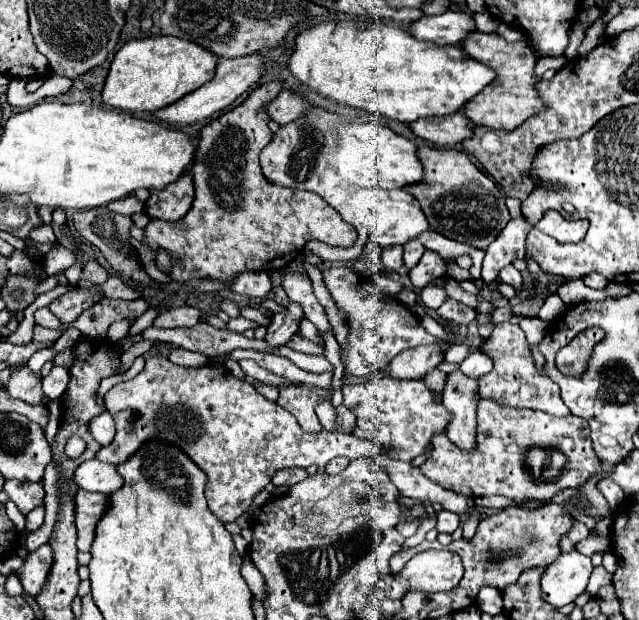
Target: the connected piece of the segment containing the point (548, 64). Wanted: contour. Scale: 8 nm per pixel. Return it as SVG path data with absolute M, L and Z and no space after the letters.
M541 58L537 62L537 74L541 78L547 70L561 70L563 66L567 66L567 58Z

